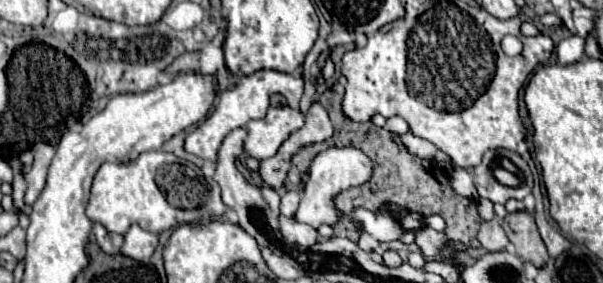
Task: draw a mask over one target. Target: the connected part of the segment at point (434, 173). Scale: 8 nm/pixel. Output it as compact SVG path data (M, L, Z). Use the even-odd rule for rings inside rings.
M337 79L335 85L331 89L327 89L319 103L327 109L331 121L333 121L333 137L327 139L325 143L319 145L319 149L301 149L295 157L293 157L293 165L299 169L301 175L307 175L309 173L309 165L311 161L323 151L323 149L329 149L329 147L355 147L355 149L361 149L363 153L367 153L367 157L371 159L373 163L373 175L371 179L367 181L367 185L359 185L355 189L347 189L339 195L335 195L335 207L341 211L341 213L349 213L353 207L367 207L371 211L377 211L381 205L399 205L399 207L405 207L407 211L413 211L413 213L419 213L423 217L429 217L429 215L441 215L447 223L447 237L453 239L453 241L461 241L465 243L467 247L481 247L479 241L477 241L477 231L479 231L479 225L481 225L481 217L477 213L477 205L475 201L471 199L465 199L465 197L459 197L451 185L449 185L449 179L447 175L431 161L423 161L415 155L411 155L403 143L391 135L389 131L385 131L383 127L375 127L371 121L367 123L355 123L351 121L343 109L341 109L341 101L343 101L343 95L345 95L345 79Z

